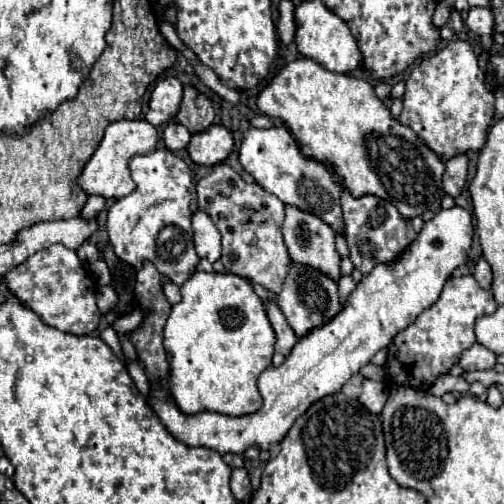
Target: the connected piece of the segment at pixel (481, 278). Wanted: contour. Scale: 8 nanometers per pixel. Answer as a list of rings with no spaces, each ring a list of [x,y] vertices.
[[[479,259],[477,265],[475,265],[475,271],[473,271],[473,277],[477,279],[477,283],[483,287],[483,289],[491,289],[491,281],[493,281],[493,273],[491,273],[491,267],[485,259]]]

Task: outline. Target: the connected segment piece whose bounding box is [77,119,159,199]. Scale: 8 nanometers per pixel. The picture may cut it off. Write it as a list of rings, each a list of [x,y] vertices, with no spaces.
[[[145,119],[139,121],[115,121],[105,129],[105,137],[99,143],[99,147],[95,149],[93,157],[89,159],[89,163],[83,167],[77,183],[79,187],[87,193],[87,195],[101,195],[105,199],[119,199],[129,195],[135,189],[135,183],[129,175],[129,157],[137,155],[139,151],[153,151],[157,145],[157,129],[147,123]]]

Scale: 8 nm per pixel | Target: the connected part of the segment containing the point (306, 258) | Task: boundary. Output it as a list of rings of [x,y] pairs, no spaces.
[[[285,205],[285,221],[283,221],[283,239],[285,245],[289,249],[289,257],[295,263],[303,263],[303,265],[311,265],[323,273],[327,273],[331,279],[339,279],[339,263],[341,257],[335,249],[335,231],[319,217],[315,217],[313,213],[301,211],[293,205]]]

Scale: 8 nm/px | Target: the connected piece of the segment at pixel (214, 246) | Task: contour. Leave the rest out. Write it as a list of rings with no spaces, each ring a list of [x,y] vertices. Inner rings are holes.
[[[197,211],[193,215],[193,231],[197,255],[215,263],[221,257],[221,235],[213,221],[203,211]]]

